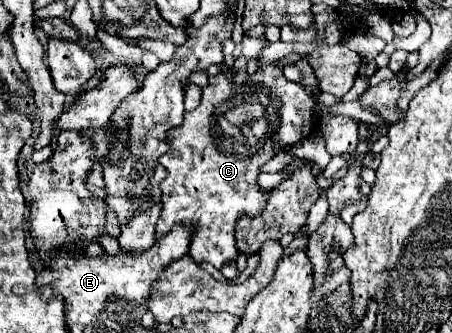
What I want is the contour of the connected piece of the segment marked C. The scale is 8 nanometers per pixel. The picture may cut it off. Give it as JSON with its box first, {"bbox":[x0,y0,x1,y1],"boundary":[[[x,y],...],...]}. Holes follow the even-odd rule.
{"bbox":[157,57,317,269],"boundary":[[[243,57],[235,59],[231,67],[235,81],[227,81],[227,77],[219,71],[209,77],[209,85],[203,89],[201,105],[193,111],[185,111],[183,123],[175,125],[167,131],[167,143],[169,151],[161,155],[159,163],[167,169],[165,179],[159,183],[161,189],[161,203],[163,211],[157,221],[157,235],[163,237],[165,231],[169,231],[175,223],[185,221],[195,225],[195,233],[191,239],[189,255],[195,263],[209,261],[217,269],[223,265],[237,261],[237,247],[235,247],[235,223],[239,217],[257,217],[265,209],[265,203],[269,199],[269,191],[261,189],[257,183],[257,177],[261,173],[261,167],[281,149],[289,149],[295,145],[301,145],[307,137],[311,137],[317,131],[317,111],[315,103],[317,99],[305,91],[301,83],[287,81],[283,77],[281,67],[263,65],[253,75],[247,73],[247,65]],[[263,89],[263,103],[259,101],[257,91]]]}

